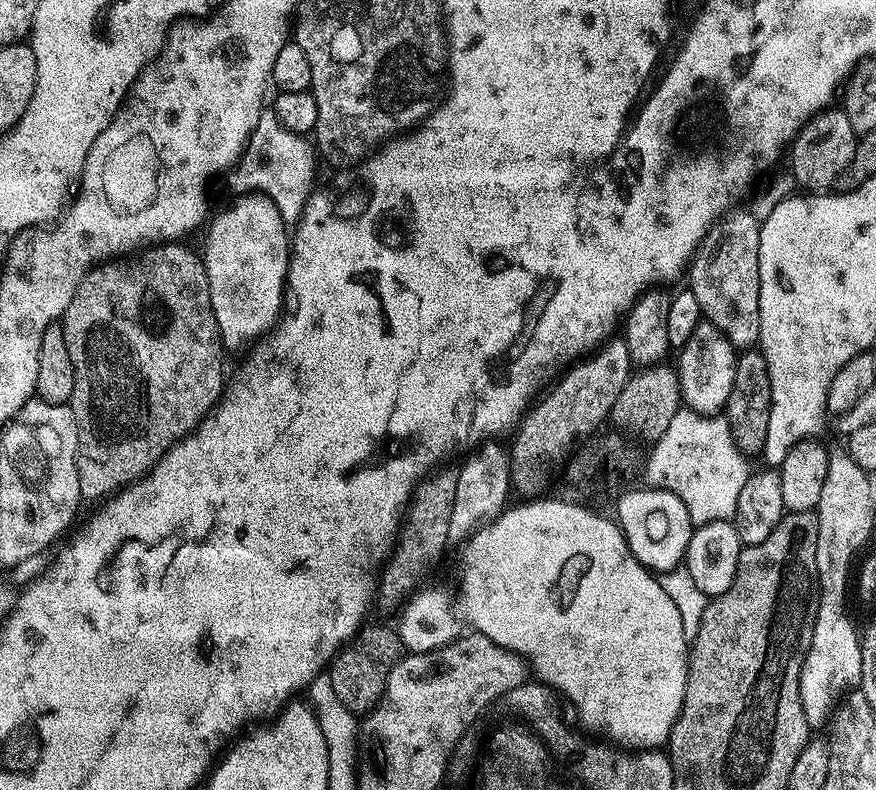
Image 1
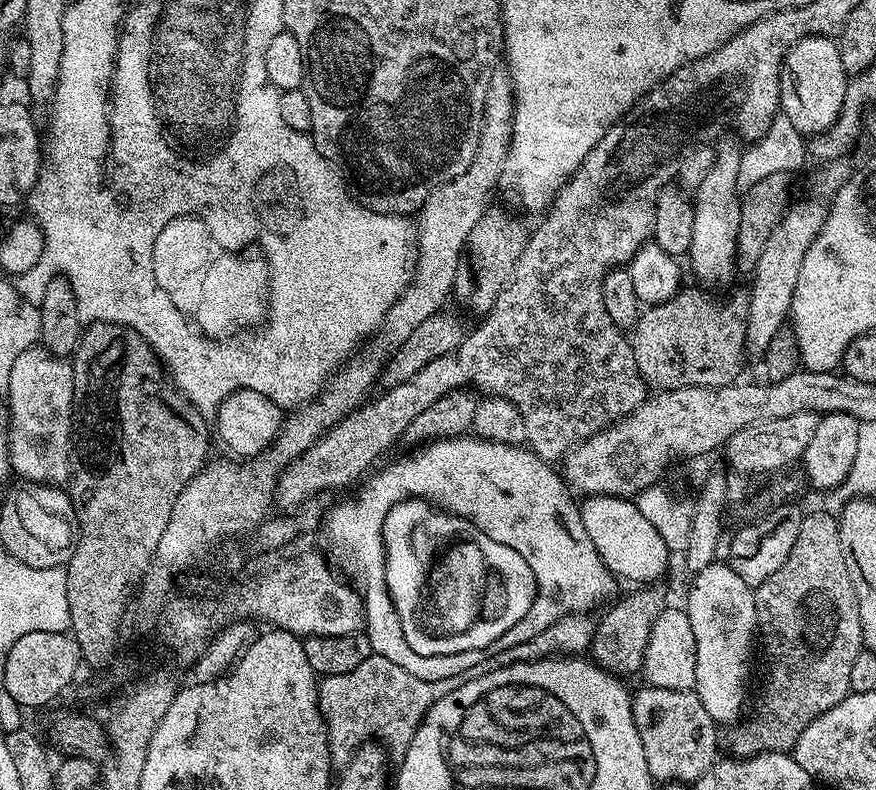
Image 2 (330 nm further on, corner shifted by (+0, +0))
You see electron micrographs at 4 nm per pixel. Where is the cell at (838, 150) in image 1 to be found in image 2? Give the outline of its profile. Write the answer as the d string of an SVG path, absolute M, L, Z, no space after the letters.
M808 36L788 51L784 59L784 69L780 71L780 106L783 116L790 118L790 122L794 122L794 126L801 134L827 131L836 123L843 110L843 100L846 98L849 79L848 73L842 66L839 43L826 36Z

